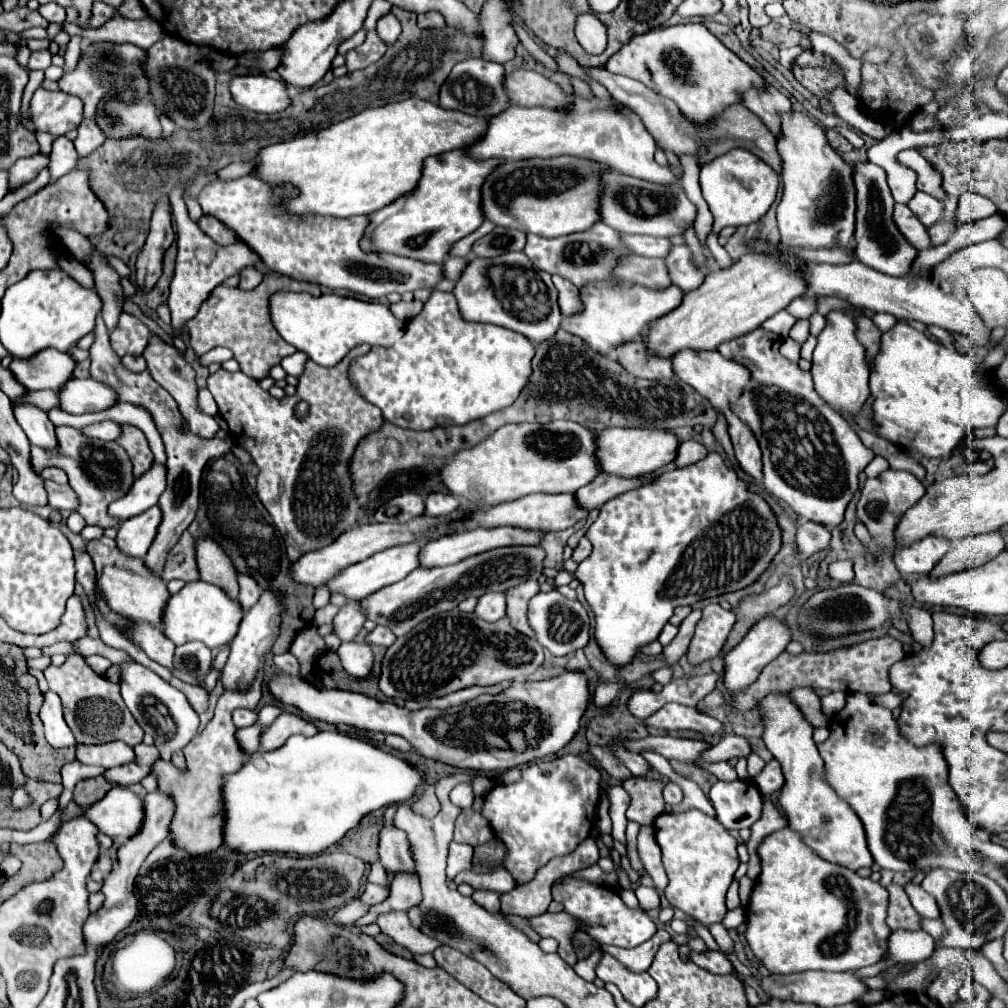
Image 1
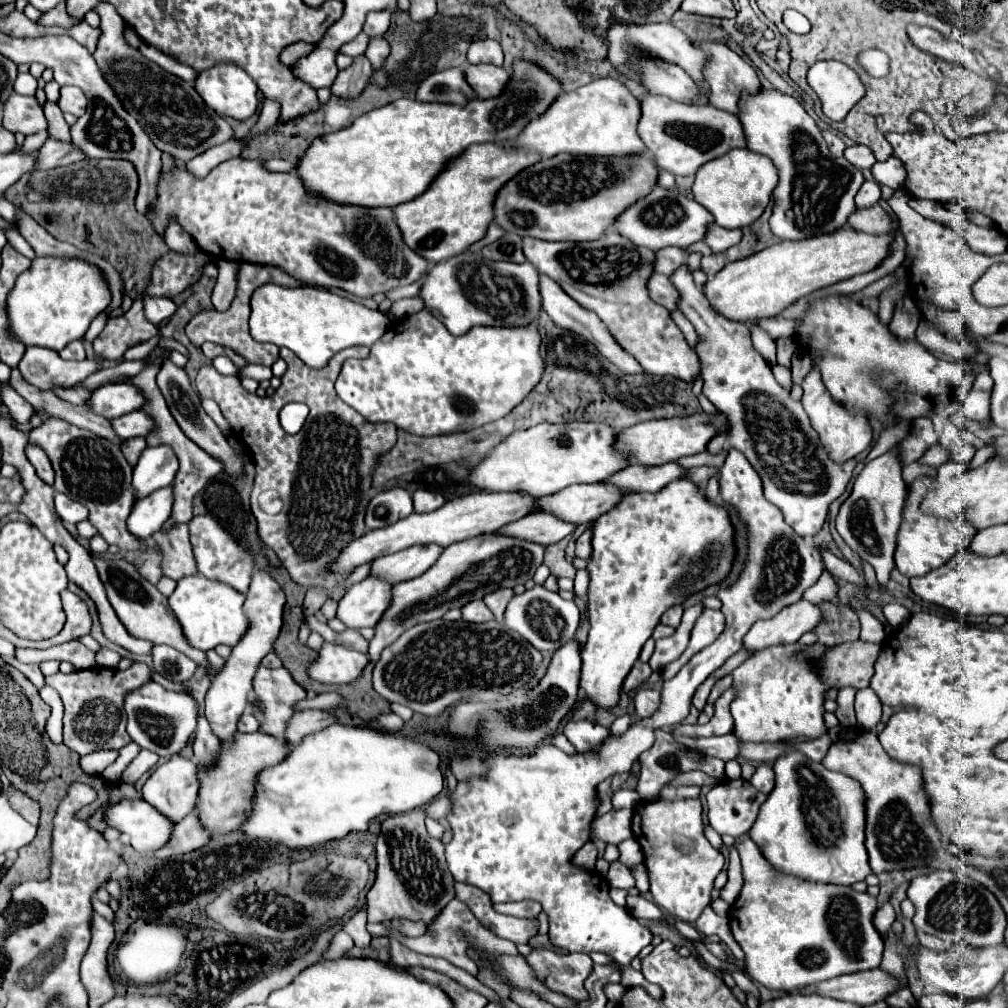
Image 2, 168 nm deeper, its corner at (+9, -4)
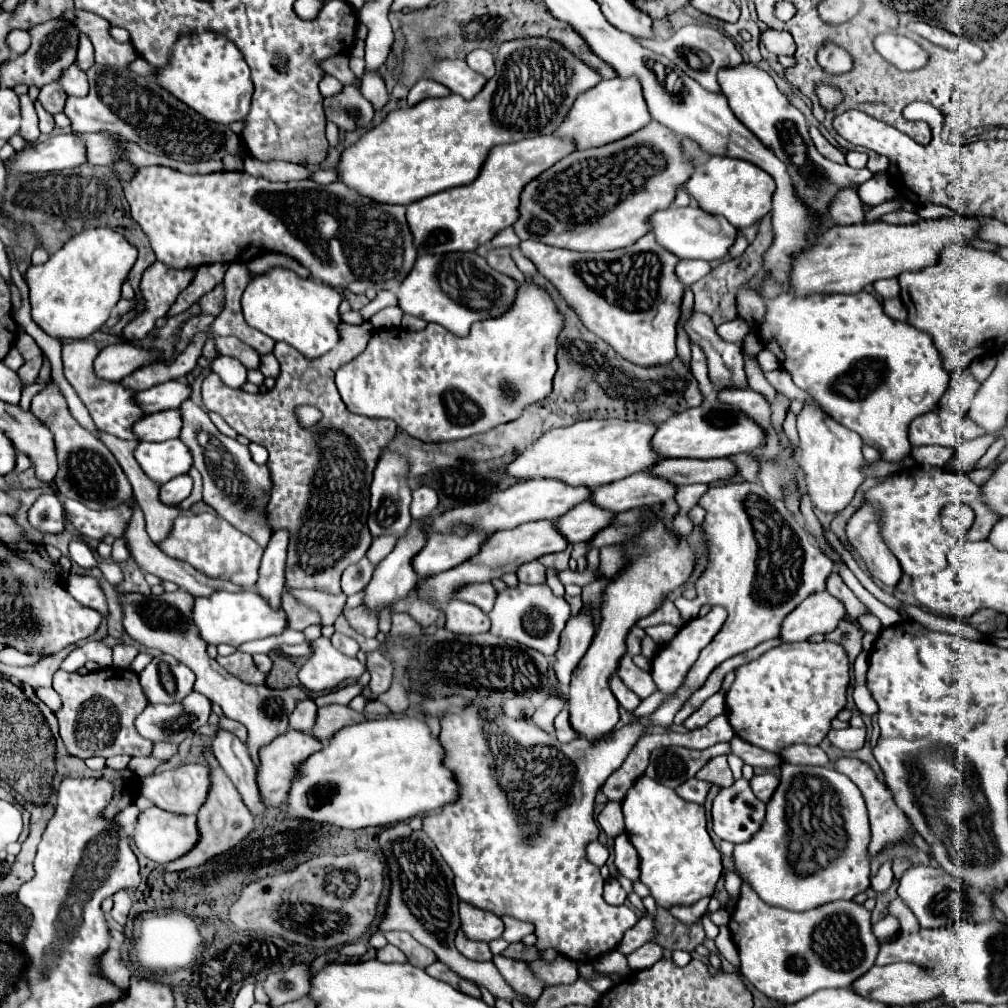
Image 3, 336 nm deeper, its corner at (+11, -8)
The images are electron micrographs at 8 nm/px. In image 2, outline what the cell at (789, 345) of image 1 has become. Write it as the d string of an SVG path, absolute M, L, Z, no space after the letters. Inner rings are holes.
M772 365L772 373L774 373L774 377L776 377L776 381L780 381L780 385L784 385L784 387L790 387L792 383L790 383L790 367L784 367L784 365Z

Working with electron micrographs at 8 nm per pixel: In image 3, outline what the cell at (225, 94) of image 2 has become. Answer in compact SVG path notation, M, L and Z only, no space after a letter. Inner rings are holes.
M200 31L190 35L180 35L170 47L170 59L166 65L158 67L156 83L174 95L178 101L186 103L196 113L204 115L214 123L234 123L242 121L250 111L252 99L252 79L250 69L234 43L214 31Z

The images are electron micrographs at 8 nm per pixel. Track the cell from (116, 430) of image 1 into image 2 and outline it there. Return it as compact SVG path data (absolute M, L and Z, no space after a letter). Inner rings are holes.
M132 411L128 415L122 415L120 419L112 419L112 429L120 439L130 439L130 437L146 437L152 431L154 423L144 415L144 411Z

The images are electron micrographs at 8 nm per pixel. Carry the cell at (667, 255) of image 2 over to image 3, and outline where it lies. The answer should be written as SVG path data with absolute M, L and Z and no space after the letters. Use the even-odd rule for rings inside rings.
M682 259L678 263L676 271L678 271L678 277L682 279L684 285L692 285L692 283L700 281L702 277L706 277L712 271L712 267L708 261L690 261L690 259L686 261L686 259Z

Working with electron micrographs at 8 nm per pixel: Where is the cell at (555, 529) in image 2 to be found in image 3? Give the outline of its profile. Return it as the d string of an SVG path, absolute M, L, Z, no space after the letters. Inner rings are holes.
M586 501L574 507L574 511L562 515L556 523L558 529L566 533L570 543L578 543L578 541L590 541L598 531L608 527L614 521L614 517L616 517L614 511L598 507L592 501Z

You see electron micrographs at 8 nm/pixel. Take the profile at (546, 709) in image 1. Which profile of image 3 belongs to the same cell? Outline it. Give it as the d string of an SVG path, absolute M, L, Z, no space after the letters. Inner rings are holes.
M580 609L580 613L576 617L570 617L570 621L566 623L560 635L560 647L556 651L558 663L554 667L558 681L564 681L564 685L570 683L570 675L580 663L586 649L590 647L594 633L596 633L596 627L592 623L590 611L586 609Z

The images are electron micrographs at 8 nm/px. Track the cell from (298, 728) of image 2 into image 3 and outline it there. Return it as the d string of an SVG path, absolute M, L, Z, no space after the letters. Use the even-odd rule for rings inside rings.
M326 705L326 707L318 709L318 723L314 725L314 729L310 733L318 735L318 739L322 739L326 743L342 727L362 723L366 719L368 717L364 713L358 713L358 711L350 709L348 705Z

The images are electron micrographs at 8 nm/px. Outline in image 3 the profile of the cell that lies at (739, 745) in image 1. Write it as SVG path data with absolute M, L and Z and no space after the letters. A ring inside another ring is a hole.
M790 745L780 755L782 755L782 759L786 759L786 763L796 763L796 765L828 765L828 755L820 747Z

